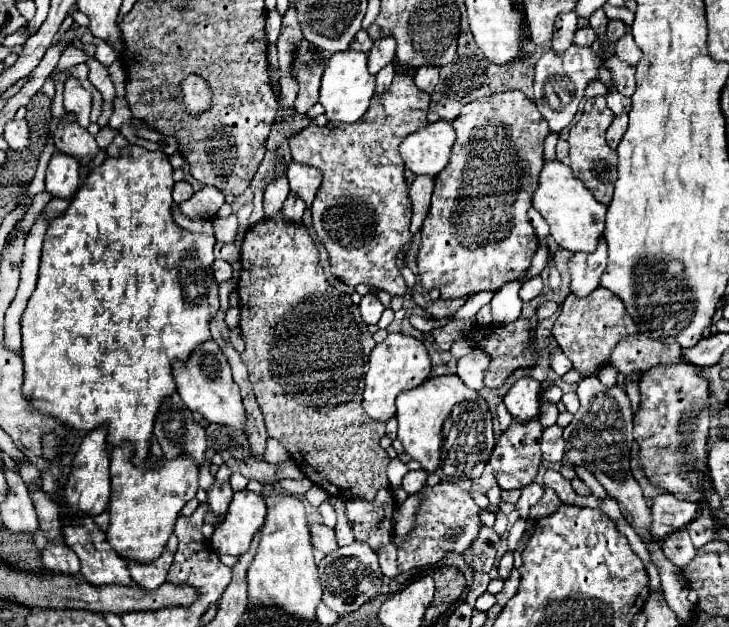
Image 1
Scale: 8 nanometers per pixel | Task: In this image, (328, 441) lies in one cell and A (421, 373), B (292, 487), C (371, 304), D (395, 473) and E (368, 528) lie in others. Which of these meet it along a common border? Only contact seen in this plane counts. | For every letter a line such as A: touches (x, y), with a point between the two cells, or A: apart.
A: touches (364, 388)
B: touches (310, 479)
C: touches (361, 315)
D: touches (387, 474)
E: touches (365, 499)

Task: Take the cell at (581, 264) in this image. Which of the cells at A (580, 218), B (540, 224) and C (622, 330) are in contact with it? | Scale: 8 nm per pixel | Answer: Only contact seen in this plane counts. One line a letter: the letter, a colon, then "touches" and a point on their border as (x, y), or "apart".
A: touches (592, 250)
B: apart
C: touches (585, 295)

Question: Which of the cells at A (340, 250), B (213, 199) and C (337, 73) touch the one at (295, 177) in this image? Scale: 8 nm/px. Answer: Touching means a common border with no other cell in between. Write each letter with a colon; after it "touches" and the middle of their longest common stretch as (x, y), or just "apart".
A: touches (320, 173)
B: apart
C: apart

